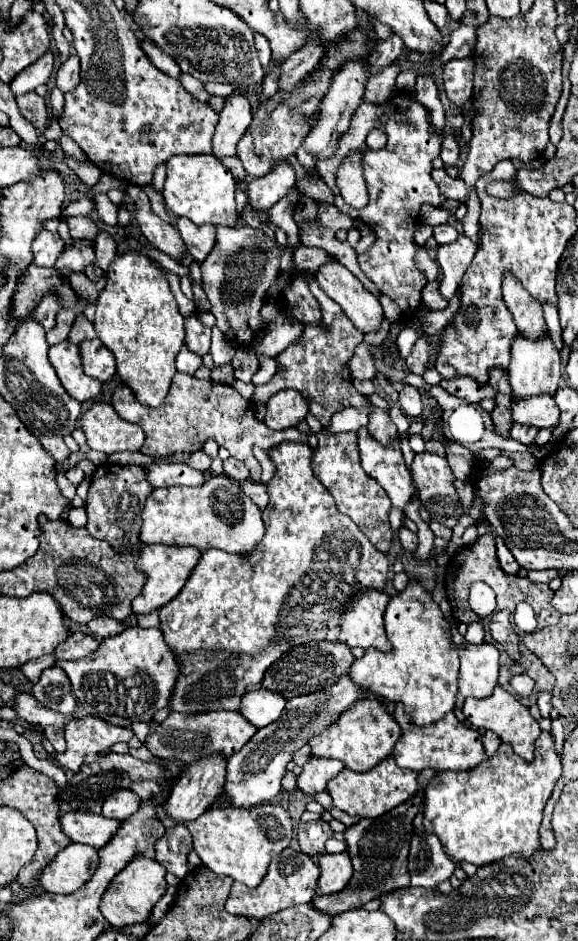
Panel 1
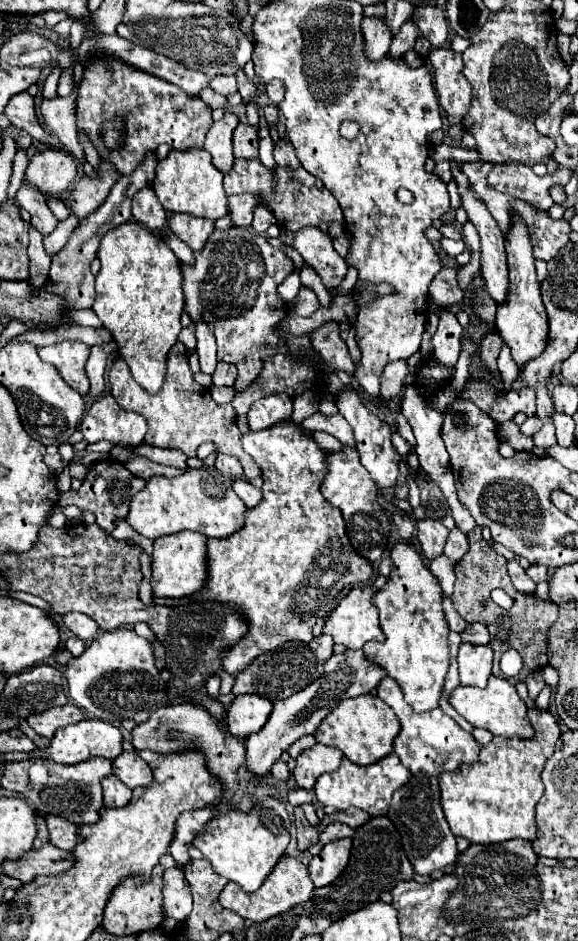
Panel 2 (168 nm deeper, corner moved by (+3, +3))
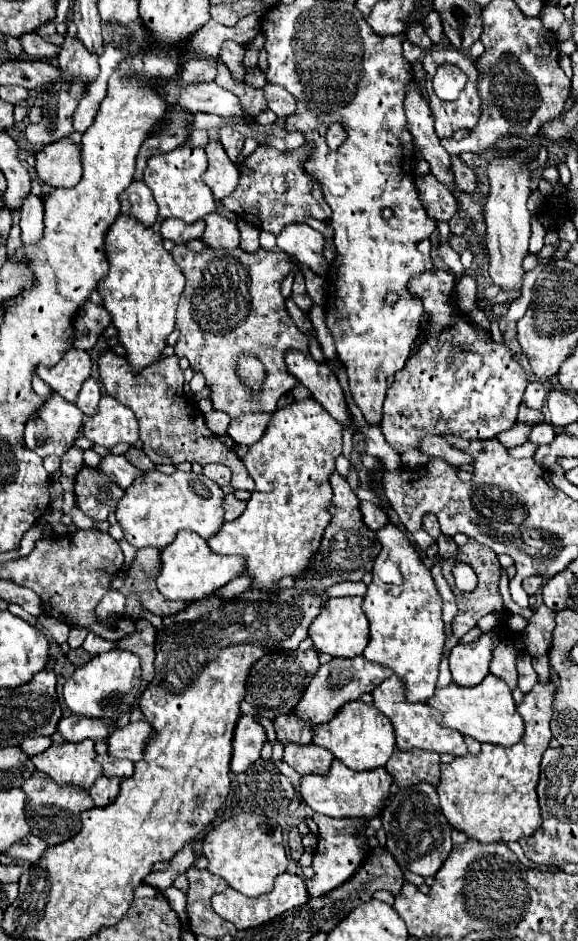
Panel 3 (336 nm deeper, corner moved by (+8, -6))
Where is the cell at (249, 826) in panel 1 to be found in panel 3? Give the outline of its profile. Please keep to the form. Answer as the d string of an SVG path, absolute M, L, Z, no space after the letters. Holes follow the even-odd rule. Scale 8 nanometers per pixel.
M241 813L211 827L203 837L203 855L209 861L207 869L211 873L223 877L229 887L247 897L269 893L269 889L273 889L275 877L287 869L281 825L255 813Z

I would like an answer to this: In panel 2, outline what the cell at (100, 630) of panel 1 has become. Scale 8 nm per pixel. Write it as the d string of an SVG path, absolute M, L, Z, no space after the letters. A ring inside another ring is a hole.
M66 612L66 614L62 616L62 620L64 620L64 626L66 626L74 636L78 636L78 638L82 638L82 640L90 640L90 638L94 638L96 632L98 632L98 624L96 624L92 618L88 618L86 614L82 614L82 612Z

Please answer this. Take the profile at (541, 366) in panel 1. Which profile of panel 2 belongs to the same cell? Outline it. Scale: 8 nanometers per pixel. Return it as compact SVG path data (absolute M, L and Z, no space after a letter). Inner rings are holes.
M514 216L514 224L510 224L510 232L506 232L506 258L508 258L508 278L510 278L510 292L508 298L498 304L496 310L496 330L502 340L512 348L514 362L526 364L540 356L548 342L548 316L540 298L540 284L536 278L534 254L530 244L530 234L526 224Z

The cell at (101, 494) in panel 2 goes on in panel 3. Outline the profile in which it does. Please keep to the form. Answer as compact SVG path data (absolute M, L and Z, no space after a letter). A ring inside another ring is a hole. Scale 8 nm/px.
M83 467L75 477L75 501L77 507L95 523L107 521L107 515L117 509L117 503L125 495L125 489L117 487L99 469Z

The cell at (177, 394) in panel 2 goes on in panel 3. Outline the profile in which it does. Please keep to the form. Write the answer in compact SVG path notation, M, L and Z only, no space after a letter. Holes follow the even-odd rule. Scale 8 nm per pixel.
M105 351L99 359L99 375L101 381L111 397L115 397L119 403L129 407L137 421L143 441L143 453L155 463L169 463L179 465L183 461L189 463L221 463L227 465L233 473L231 487L233 489L247 489L253 491L255 483L251 475L247 473L243 461L237 457L237 453L219 441L215 433L211 433L205 415L197 407L197 401L191 397L185 397L183 393L183 371L179 367L179 357L171 355L165 357L141 371L141 375L131 373L131 367L125 357L115 355L113 351Z

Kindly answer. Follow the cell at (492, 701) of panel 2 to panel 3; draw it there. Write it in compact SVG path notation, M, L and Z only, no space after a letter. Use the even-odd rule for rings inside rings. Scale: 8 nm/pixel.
M487 675L481 685L475 689L465 689L457 685L449 685L445 689L435 689L435 695L429 699L429 705L443 713L443 725L459 731L461 735L469 735L479 743L493 743L501 747L511 747L521 741L523 717L517 713L515 701L511 697L511 689L507 683L495 675Z

